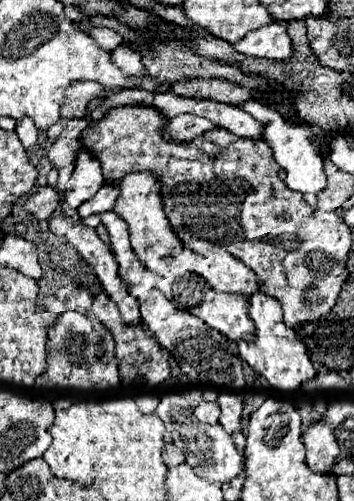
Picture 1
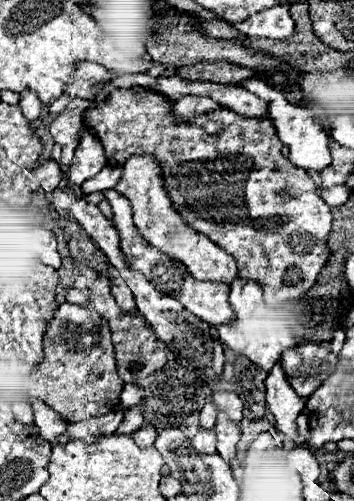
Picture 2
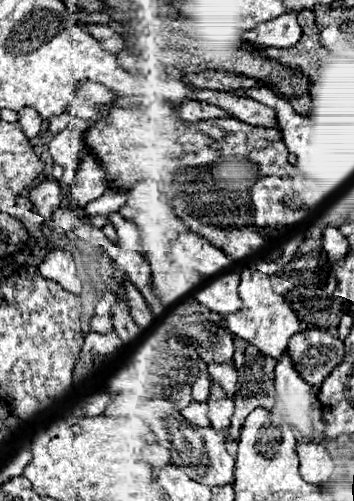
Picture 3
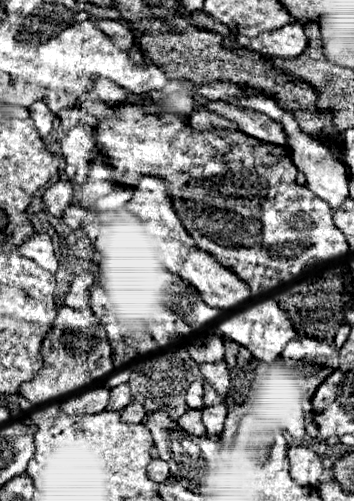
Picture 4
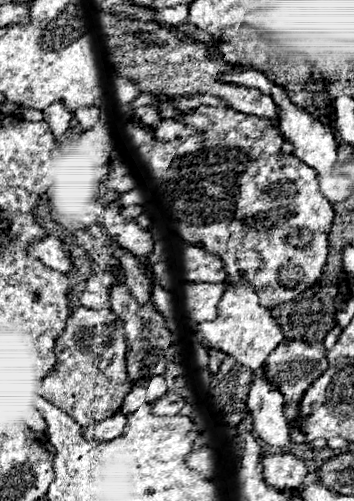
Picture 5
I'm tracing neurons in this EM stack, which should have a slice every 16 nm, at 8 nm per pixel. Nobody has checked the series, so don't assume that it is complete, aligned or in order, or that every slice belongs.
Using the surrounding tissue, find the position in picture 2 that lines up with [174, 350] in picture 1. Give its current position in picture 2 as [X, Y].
[170, 344]

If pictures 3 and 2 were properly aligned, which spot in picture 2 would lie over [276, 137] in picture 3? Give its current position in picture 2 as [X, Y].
[269, 129]

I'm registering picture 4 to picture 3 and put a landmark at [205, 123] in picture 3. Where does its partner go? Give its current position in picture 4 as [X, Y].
[212, 134]

